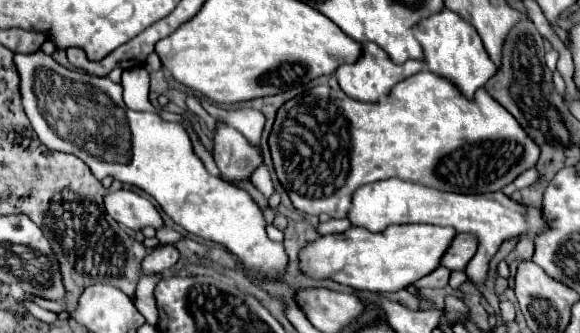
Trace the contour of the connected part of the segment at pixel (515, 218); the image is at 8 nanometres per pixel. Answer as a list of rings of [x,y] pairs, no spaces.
[[[386,179],[380,183],[370,183],[352,195],[352,209],[348,211],[348,219],[354,227],[364,227],[368,231],[382,231],[394,223],[430,223],[430,225],[448,225],[458,233],[474,233],[480,239],[478,253],[466,267],[466,273],[474,285],[482,285],[486,281],[486,271],[490,259],[498,251],[504,239],[516,235],[536,237],[544,229],[544,219],[540,209],[524,209],[524,205],[514,203],[504,193],[484,193],[484,195],[460,195],[460,193],[444,193],[420,183]]]

